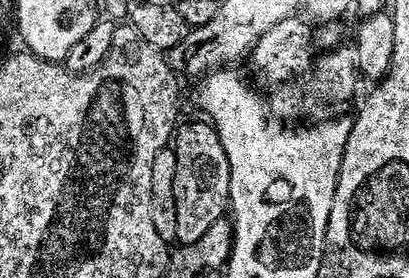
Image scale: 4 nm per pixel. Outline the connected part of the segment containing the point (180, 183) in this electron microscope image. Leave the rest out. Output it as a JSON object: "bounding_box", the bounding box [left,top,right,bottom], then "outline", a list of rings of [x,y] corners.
{"bounding_box":[171,121,230,244],"outline":[[[182,121],[171,139],[171,149],[175,152],[175,239],[180,244],[195,244],[230,209],[227,154],[223,152],[217,129],[208,121],[200,121]]]}

